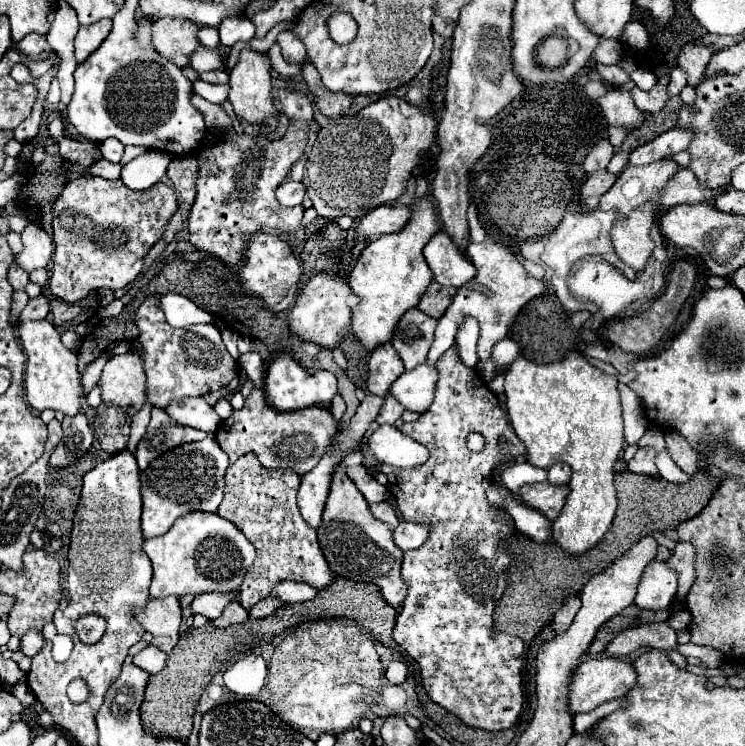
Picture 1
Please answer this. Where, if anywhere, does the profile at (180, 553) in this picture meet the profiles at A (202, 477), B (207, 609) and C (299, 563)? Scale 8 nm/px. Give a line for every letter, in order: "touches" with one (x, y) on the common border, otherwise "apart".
A: touches (177, 518)
B: touches (213, 591)
C: touches (246, 538)

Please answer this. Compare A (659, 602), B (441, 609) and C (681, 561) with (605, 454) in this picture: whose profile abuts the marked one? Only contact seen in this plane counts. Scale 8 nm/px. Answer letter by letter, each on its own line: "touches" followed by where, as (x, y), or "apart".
A: apart
B: touches (516, 434)
C: apart

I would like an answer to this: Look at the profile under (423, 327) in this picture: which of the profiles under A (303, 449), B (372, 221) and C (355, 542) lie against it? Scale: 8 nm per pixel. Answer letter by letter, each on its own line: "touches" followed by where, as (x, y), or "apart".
A: apart
B: apart
C: apart

